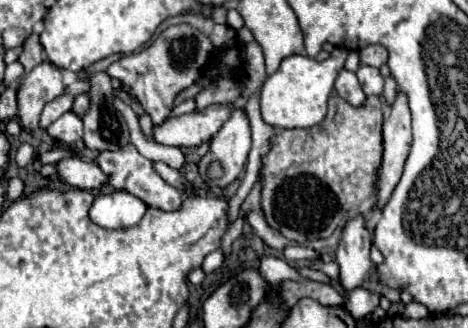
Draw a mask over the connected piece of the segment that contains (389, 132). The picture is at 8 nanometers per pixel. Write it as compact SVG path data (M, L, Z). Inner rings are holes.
M398 91L396 101L392 105L392 113L384 123L384 157L378 179L378 207L382 207L392 189L396 187L404 161L408 157L408 149L412 143L412 119L408 109L408 97Z

